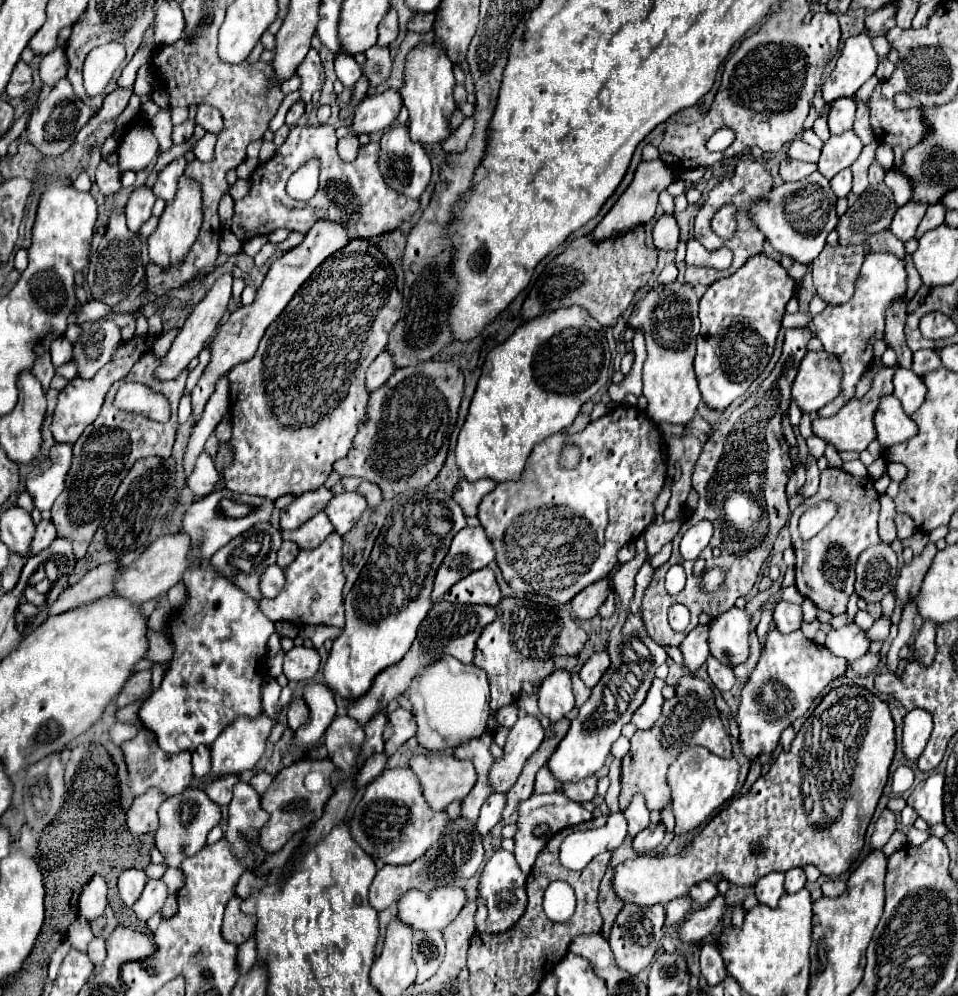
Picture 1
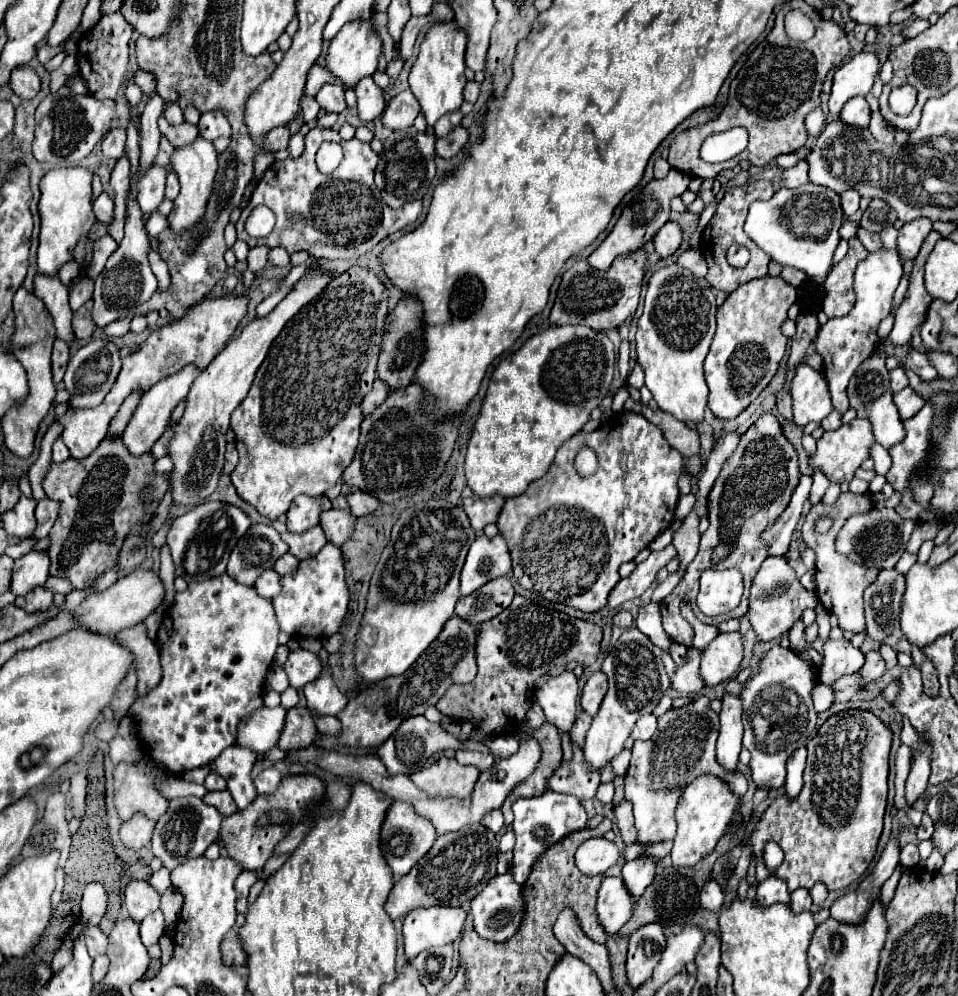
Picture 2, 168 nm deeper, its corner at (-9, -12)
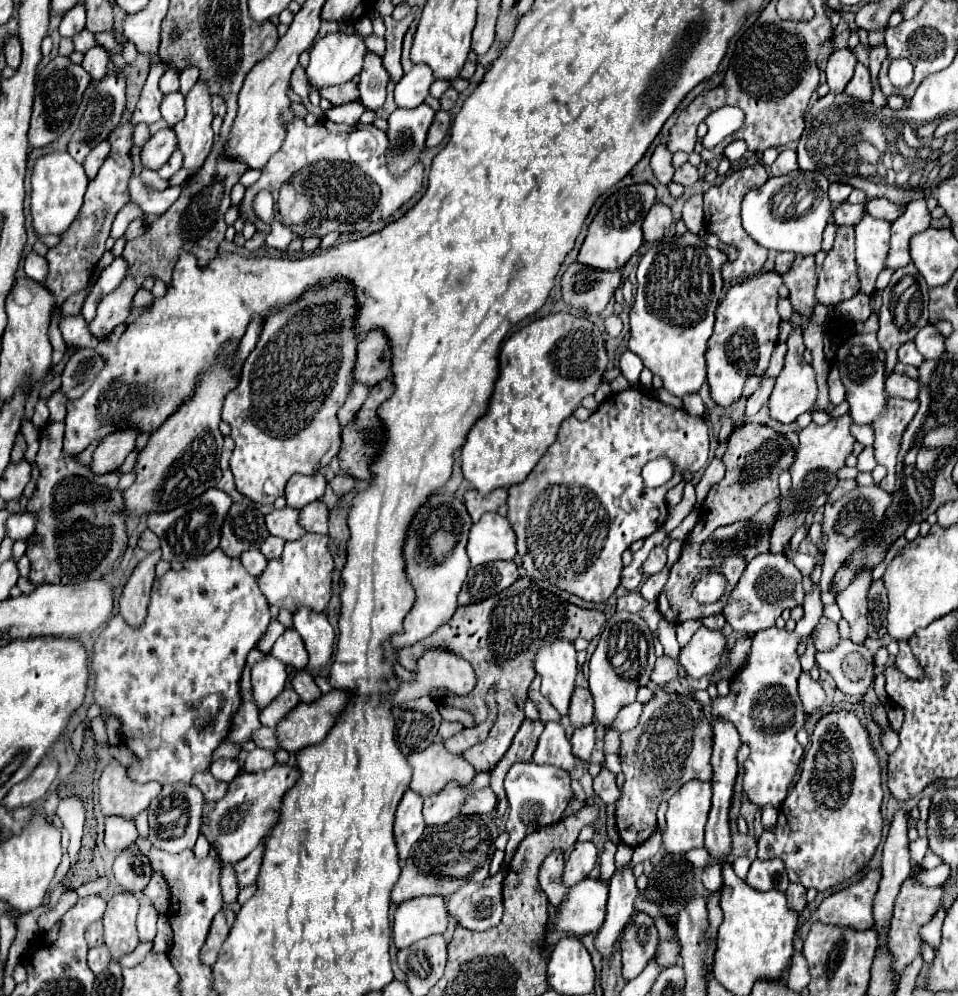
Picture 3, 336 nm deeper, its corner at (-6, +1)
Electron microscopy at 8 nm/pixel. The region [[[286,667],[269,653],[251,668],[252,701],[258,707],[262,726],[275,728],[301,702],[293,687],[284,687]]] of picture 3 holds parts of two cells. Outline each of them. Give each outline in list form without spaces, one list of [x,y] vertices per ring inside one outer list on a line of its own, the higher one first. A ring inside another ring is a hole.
[[[269,653],[251,668],[251,695],[258,711],[264,710],[264,707],[271,704],[285,690],[288,678],[286,667]]]
[[[293,687],[286,688],[264,710],[259,711],[260,723],[262,726],[275,728],[300,702],[301,698]]]

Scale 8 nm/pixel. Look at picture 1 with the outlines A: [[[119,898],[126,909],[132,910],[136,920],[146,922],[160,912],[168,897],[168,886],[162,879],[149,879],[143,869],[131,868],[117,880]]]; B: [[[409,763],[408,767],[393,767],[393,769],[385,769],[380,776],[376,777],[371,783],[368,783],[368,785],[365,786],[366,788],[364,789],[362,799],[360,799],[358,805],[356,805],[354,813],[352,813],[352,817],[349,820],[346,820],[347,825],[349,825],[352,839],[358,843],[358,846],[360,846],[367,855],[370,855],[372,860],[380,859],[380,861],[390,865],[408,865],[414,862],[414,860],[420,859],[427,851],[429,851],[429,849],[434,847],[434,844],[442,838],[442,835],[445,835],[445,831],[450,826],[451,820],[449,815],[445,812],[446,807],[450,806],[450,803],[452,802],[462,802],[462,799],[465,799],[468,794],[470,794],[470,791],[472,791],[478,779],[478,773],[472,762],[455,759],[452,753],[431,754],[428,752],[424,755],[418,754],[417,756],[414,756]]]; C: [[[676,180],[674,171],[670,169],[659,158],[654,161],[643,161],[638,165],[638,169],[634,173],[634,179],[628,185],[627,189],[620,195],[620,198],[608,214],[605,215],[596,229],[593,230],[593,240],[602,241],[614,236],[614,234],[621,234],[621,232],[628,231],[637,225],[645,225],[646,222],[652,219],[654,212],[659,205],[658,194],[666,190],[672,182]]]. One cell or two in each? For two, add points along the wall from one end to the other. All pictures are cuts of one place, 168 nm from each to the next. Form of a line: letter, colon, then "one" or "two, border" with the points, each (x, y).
A: two, border (149, 879), (139, 894), (130, 909)
B: two, border (409, 765), (409, 768), (417, 777), (425, 800), (435, 810), (444, 811)
C: one

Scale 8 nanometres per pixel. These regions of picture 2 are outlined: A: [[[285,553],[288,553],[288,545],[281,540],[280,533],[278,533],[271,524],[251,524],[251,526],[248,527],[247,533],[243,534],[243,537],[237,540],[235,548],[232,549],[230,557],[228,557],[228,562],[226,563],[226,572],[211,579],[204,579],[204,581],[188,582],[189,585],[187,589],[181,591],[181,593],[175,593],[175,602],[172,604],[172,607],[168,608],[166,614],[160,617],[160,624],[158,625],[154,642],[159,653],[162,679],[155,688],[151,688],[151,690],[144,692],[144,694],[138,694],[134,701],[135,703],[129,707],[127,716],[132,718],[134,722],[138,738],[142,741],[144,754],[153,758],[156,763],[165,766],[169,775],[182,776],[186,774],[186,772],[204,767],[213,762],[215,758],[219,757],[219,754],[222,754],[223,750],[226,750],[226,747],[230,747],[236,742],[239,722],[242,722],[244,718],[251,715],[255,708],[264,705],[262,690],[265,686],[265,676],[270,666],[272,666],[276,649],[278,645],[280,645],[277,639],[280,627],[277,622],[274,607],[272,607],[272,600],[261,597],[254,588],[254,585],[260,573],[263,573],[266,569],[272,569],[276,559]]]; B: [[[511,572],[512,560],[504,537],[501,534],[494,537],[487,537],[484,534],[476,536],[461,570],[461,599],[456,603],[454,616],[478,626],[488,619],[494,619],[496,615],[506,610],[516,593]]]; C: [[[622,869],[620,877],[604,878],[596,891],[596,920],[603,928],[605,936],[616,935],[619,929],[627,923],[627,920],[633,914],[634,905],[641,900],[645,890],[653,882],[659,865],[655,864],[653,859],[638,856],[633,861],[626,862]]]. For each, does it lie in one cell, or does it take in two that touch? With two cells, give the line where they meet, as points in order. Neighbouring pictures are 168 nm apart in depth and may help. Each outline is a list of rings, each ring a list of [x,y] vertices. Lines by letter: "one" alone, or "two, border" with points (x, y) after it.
A: two, border (226, 571), (237, 582), (253, 587)
B: two, border (510, 576), (501, 575), (492, 578), (473, 592), (461, 596)
C: two, border (619, 878), (622, 880), (623, 889), (633, 905)

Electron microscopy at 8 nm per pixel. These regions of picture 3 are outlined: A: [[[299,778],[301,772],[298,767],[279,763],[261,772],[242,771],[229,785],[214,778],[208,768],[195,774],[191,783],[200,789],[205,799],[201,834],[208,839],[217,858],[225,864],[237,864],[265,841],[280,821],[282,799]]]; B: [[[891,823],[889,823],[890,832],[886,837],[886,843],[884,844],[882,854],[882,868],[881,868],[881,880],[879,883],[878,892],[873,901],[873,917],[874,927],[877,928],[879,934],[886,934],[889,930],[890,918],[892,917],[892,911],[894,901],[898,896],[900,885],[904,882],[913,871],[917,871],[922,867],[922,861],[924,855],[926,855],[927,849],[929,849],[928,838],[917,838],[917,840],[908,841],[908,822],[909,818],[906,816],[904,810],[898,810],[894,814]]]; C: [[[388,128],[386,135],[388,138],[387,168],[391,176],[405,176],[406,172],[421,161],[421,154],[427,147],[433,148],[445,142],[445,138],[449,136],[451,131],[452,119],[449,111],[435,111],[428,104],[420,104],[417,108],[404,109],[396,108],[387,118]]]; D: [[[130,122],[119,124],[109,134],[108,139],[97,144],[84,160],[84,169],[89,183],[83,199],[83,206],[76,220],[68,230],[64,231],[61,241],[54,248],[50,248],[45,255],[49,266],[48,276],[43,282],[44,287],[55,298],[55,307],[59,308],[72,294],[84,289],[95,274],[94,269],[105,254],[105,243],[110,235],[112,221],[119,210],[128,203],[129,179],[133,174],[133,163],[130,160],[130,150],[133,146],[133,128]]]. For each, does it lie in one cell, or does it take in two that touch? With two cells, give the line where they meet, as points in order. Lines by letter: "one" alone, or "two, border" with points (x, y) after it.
A: two, border (228, 785), (226, 793), (221, 798), (216, 801), (205, 802)
B: two, border (909, 842), (908, 856), (913, 870)
C: two, border (436, 111), (425, 137), (425, 144), (427, 146)
D: two, border (108, 139), (110, 149), (106, 154), (107, 156), (95, 175), (89, 180)

